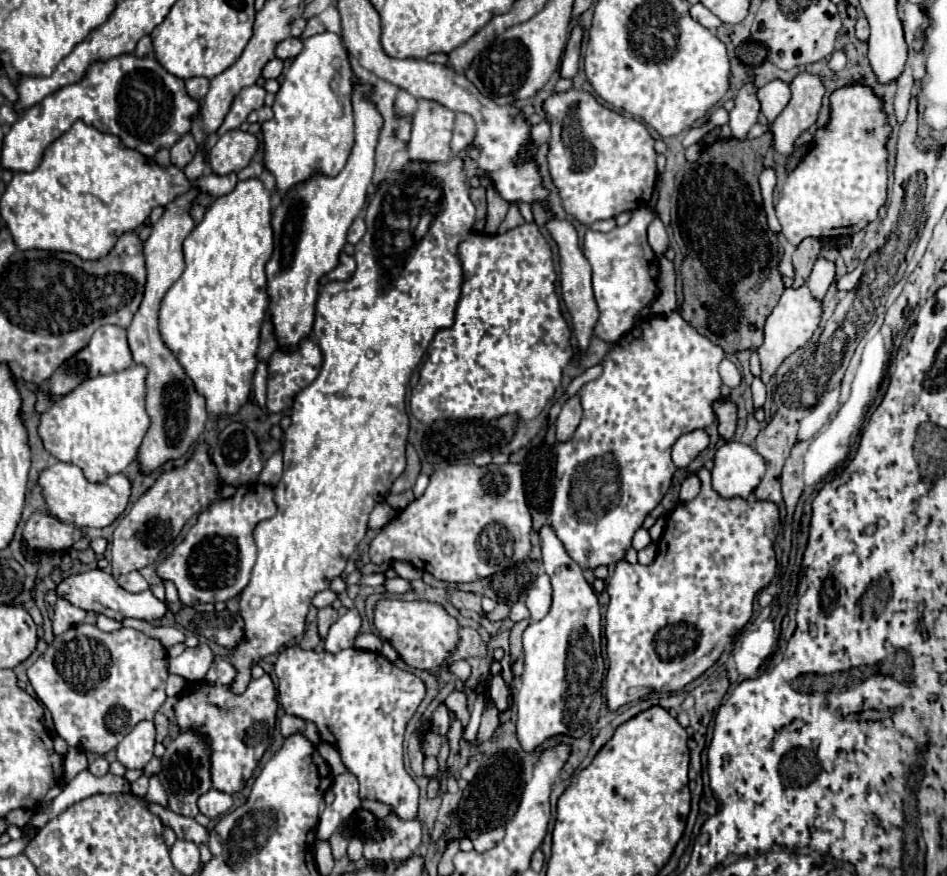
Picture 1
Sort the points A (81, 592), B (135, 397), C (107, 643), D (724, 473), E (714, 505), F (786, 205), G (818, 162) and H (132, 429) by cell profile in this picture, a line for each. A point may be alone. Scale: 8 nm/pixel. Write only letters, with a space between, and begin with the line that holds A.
A
B H
C
D
E
F G

